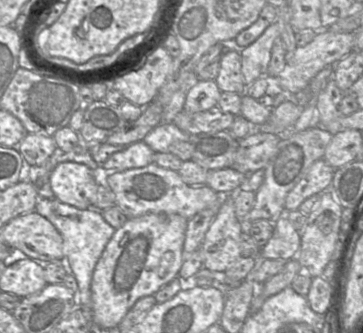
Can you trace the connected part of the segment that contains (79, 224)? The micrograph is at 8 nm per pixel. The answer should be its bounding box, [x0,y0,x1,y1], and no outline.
[34,198,116,313]

